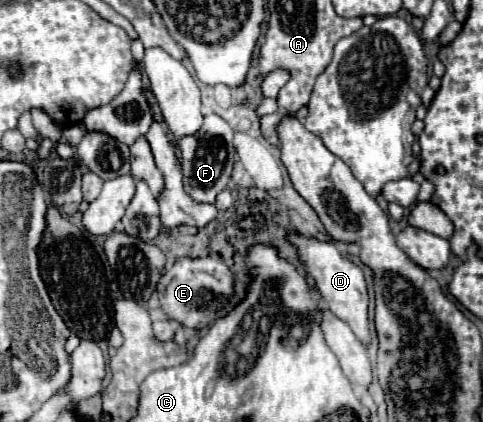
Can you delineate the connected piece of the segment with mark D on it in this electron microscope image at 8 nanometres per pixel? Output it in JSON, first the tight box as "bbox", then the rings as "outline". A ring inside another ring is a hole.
{"bbox":[289,234,371,346],"outline":[[[289,234],[289,240],[299,248],[299,256],[305,264],[307,274],[311,274],[317,282],[317,288],[327,304],[327,308],[341,318],[343,322],[347,322],[351,326],[351,330],[355,332],[355,336],[359,338],[359,342],[363,346],[371,344],[371,332],[369,332],[369,294],[367,294],[367,282],[365,282],[365,274],[363,268],[359,264],[355,264],[353,260],[349,260],[347,256],[343,256],[335,244],[331,242],[321,242],[303,234]]]}

